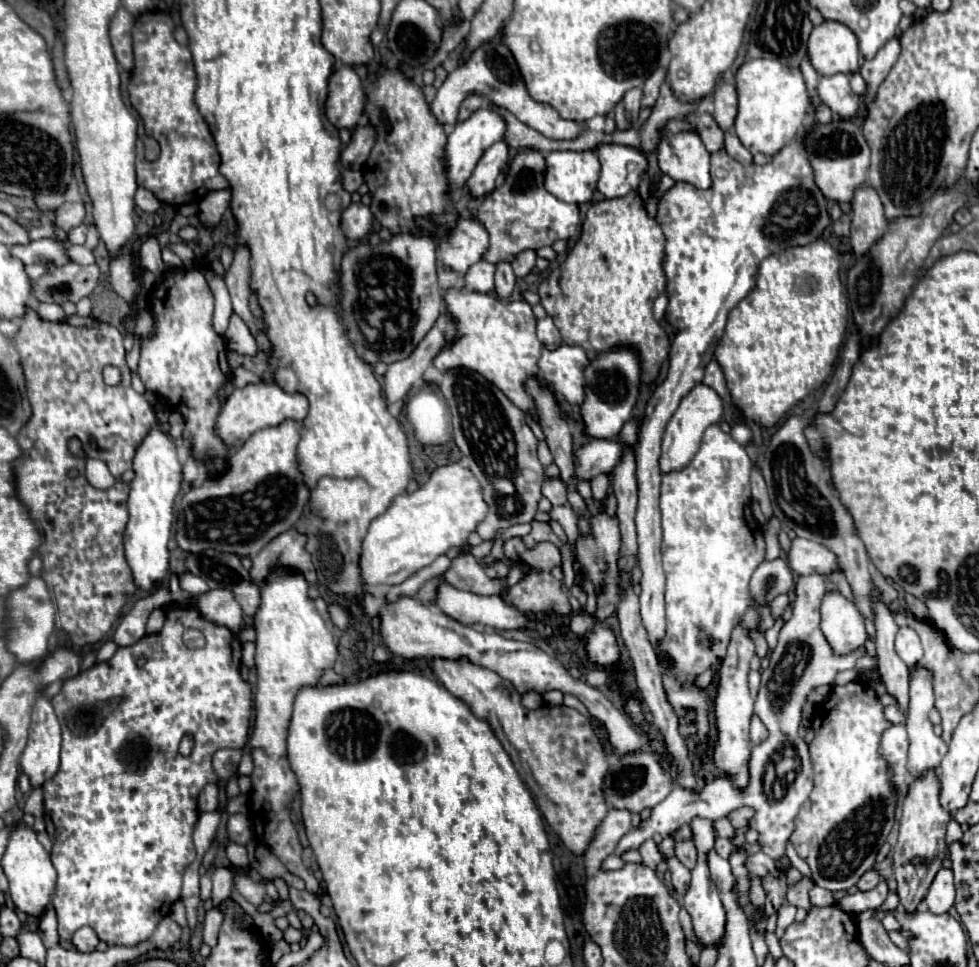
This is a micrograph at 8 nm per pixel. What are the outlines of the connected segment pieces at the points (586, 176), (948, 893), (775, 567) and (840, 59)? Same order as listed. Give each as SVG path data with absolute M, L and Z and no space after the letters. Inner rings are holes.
M592 150L586 152L550 152L546 156L544 186L564 202L582 204L594 194L600 164Z
M942 868L936 874L936 880L932 882L928 896L926 896L926 906L932 914L946 914L954 906L954 882L952 882L952 870Z
M782 558L772 562L762 562L750 580L750 592L756 604L770 602L774 596L788 592L792 588L794 588L792 570Z
M824 20L812 28L808 38L808 58L822 76L832 76L836 72L852 74L860 68L856 34L840 22Z

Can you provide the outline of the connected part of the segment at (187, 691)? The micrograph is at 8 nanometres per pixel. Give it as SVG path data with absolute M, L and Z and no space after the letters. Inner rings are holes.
M170 602L164 608L166 614L166 624L162 628L160 634L154 636L144 636L142 640L138 640L132 646L126 648L118 648L116 654L104 662L104 664L94 664L92 668L88 668L86 672L80 672L78 676L74 676L72 680L68 680L64 684L64 688L60 690L60 694L56 694L52 698L56 716L62 724L62 746L60 754L60 765L57 774L43 785L44 792L44 808L46 808L46 820L50 826L48 828L48 836L52 840L52 864L58 872L58 880L56 880L56 892L52 898L52 904L56 908L56 916L58 916L58 934L62 940L70 940L72 934L82 928L82 926L90 926L100 940L106 940L108 944L138 944L140 940L150 938L150 934L154 932L156 924L170 914L170 908L176 900L180 900L180 888L182 888L182 874L184 868L188 864L194 862L196 858L196 850L192 844L192 830L194 824L198 820L198 808L196 808L196 798L200 788L204 788L210 780L218 782L218 776L212 768L212 756L216 750L220 748L244 748L244 744L248 742L248 728L250 728L250 708L252 708L252 694L250 694L250 686L242 680L240 676L240 656L242 656L242 644L240 640L222 626L216 626L208 620L204 620L196 608L186 606L186 604L176 604ZM188 628L198 628L204 632L206 638L206 646L200 650L190 650L184 642L182 642L182 634ZM138 656L146 656L146 664L144 668L136 666L136 658ZM190 734L194 738L194 748L190 756L180 756L178 754L178 744L182 740L182 736Z

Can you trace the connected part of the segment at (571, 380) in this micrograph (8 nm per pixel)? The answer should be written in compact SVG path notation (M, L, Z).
M562 342L556 350L548 350L542 344L542 354L538 360L540 374L554 388L554 392L566 398L566 402L570 404L580 404L584 400L582 370L586 364L588 354L580 346Z

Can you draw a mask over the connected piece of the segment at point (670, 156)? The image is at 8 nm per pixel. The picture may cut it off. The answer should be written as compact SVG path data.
M678 132L674 134L672 138L662 138L660 144L658 144L658 164L660 164L660 170L664 174L668 174L670 178L674 178L676 182L682 180L682 182L688 182L696 188L710 188L710 152L704 148L700 136L696 132Z

